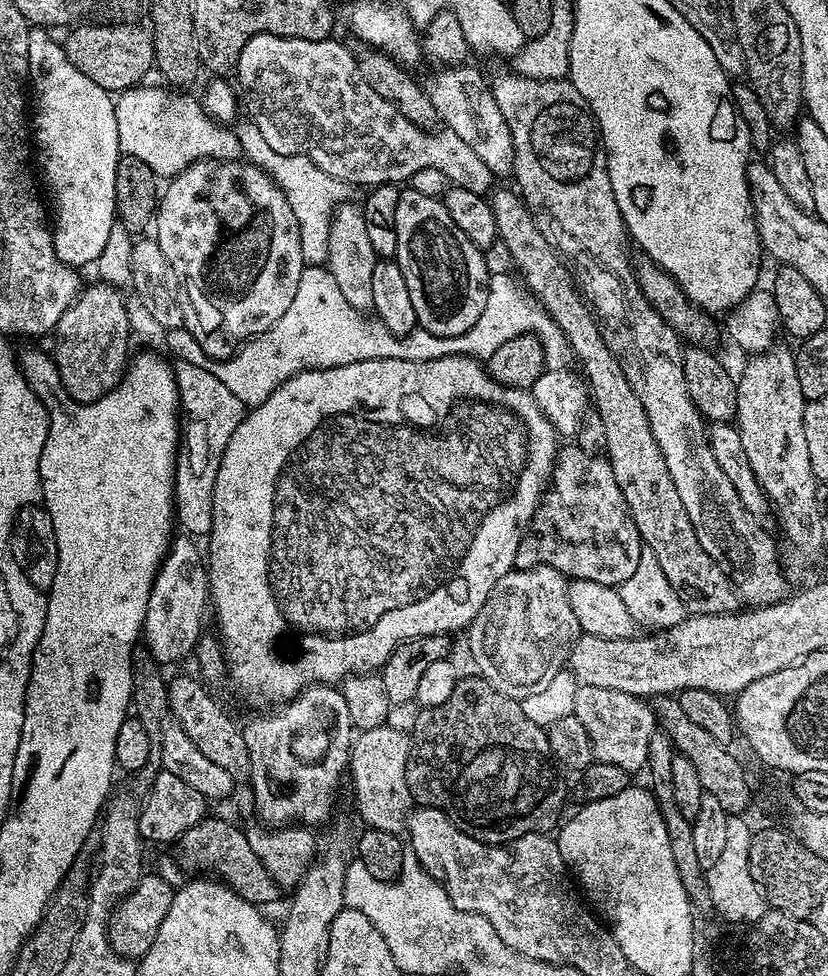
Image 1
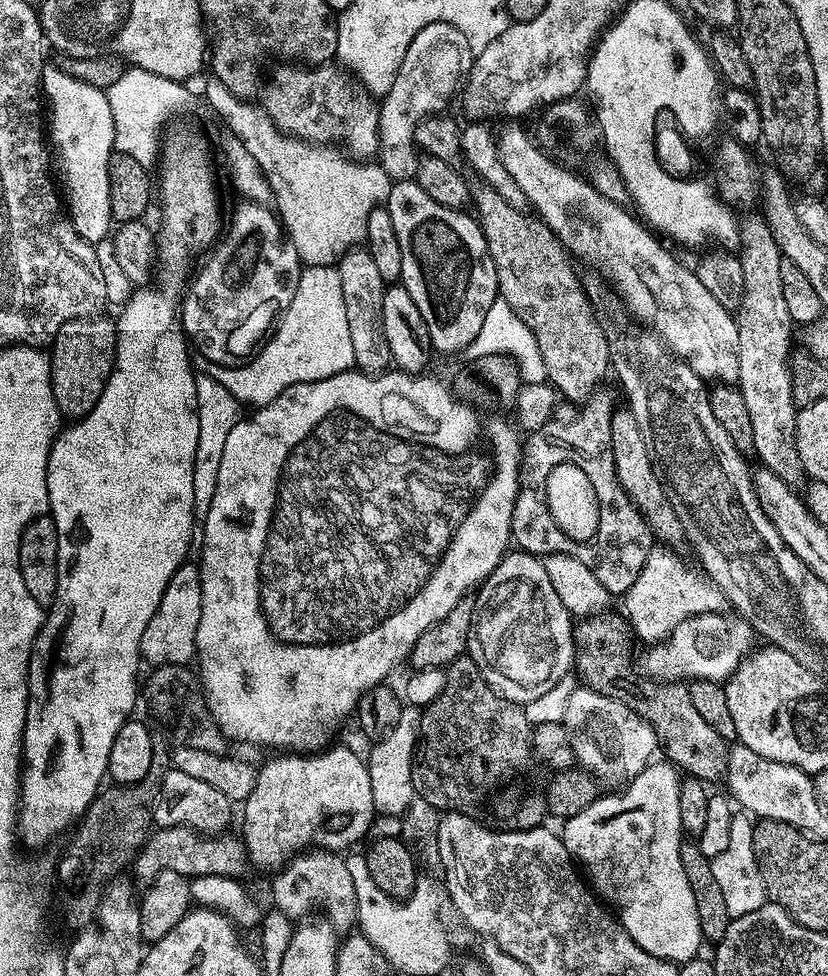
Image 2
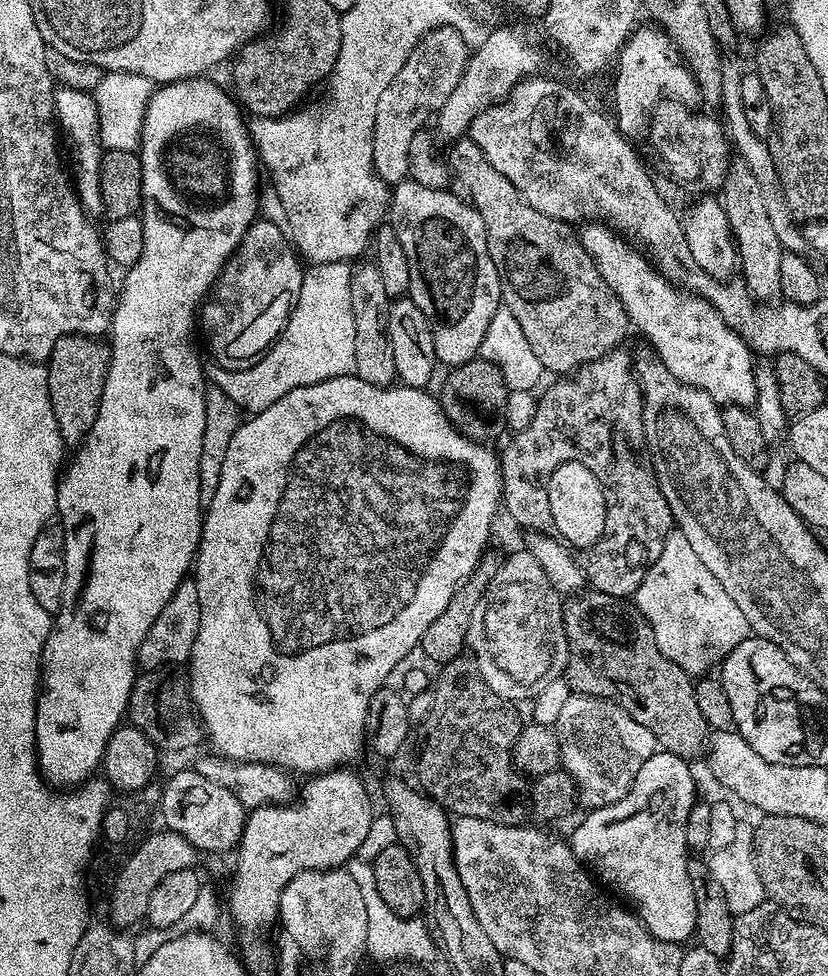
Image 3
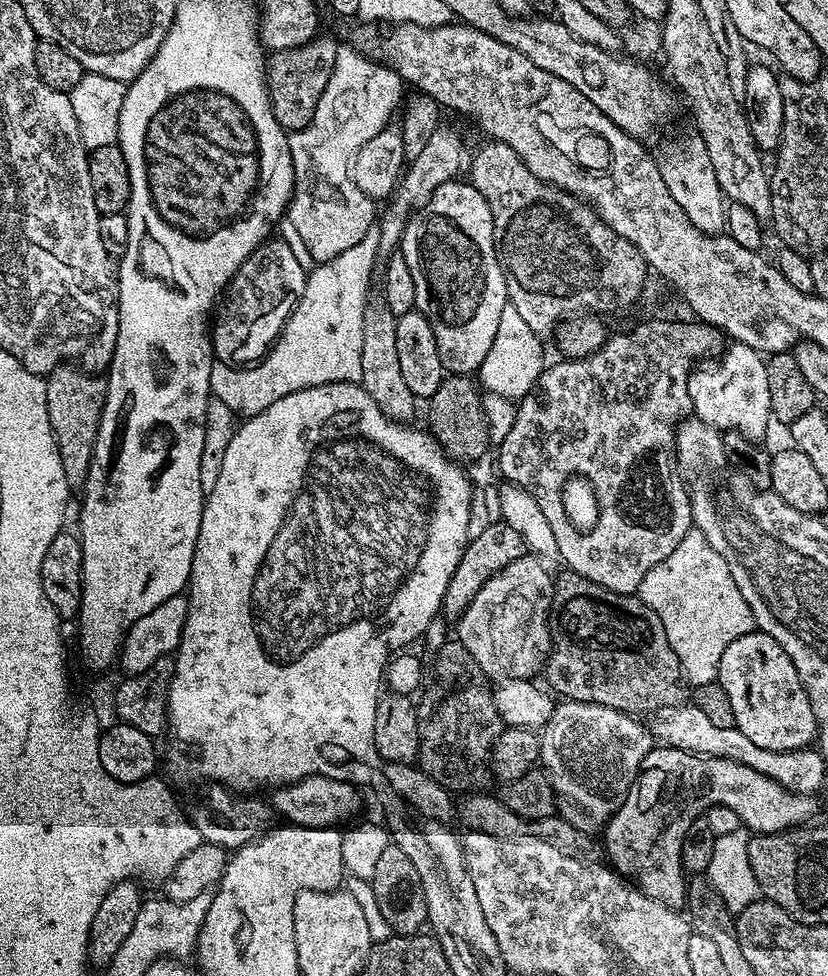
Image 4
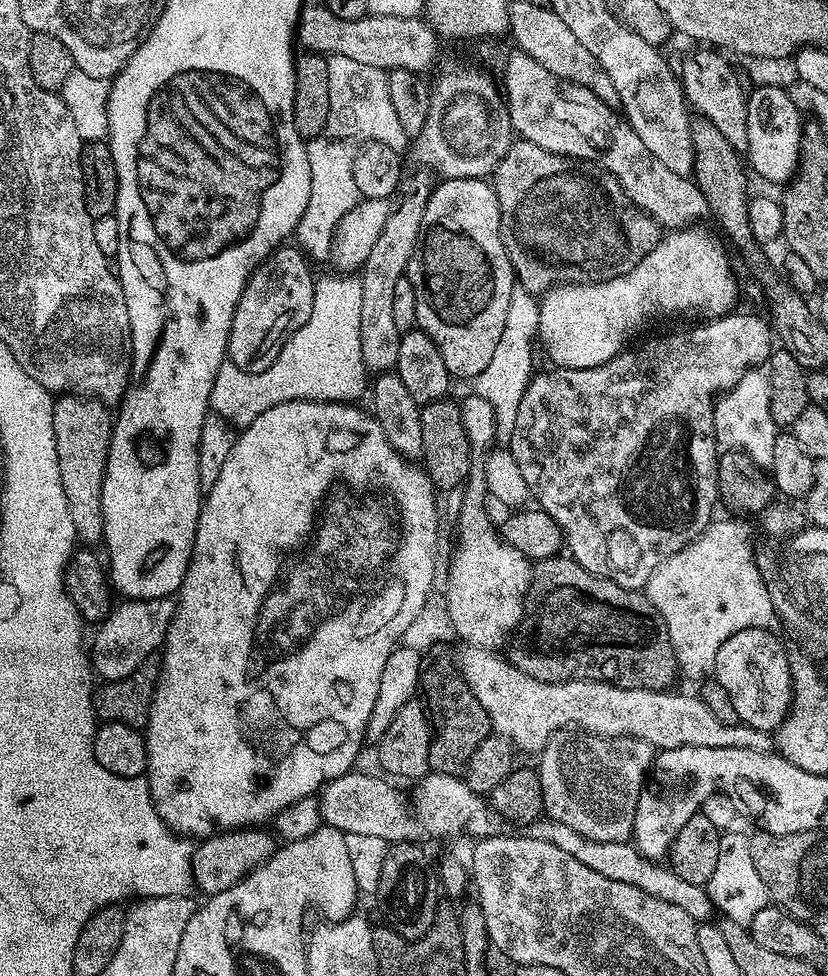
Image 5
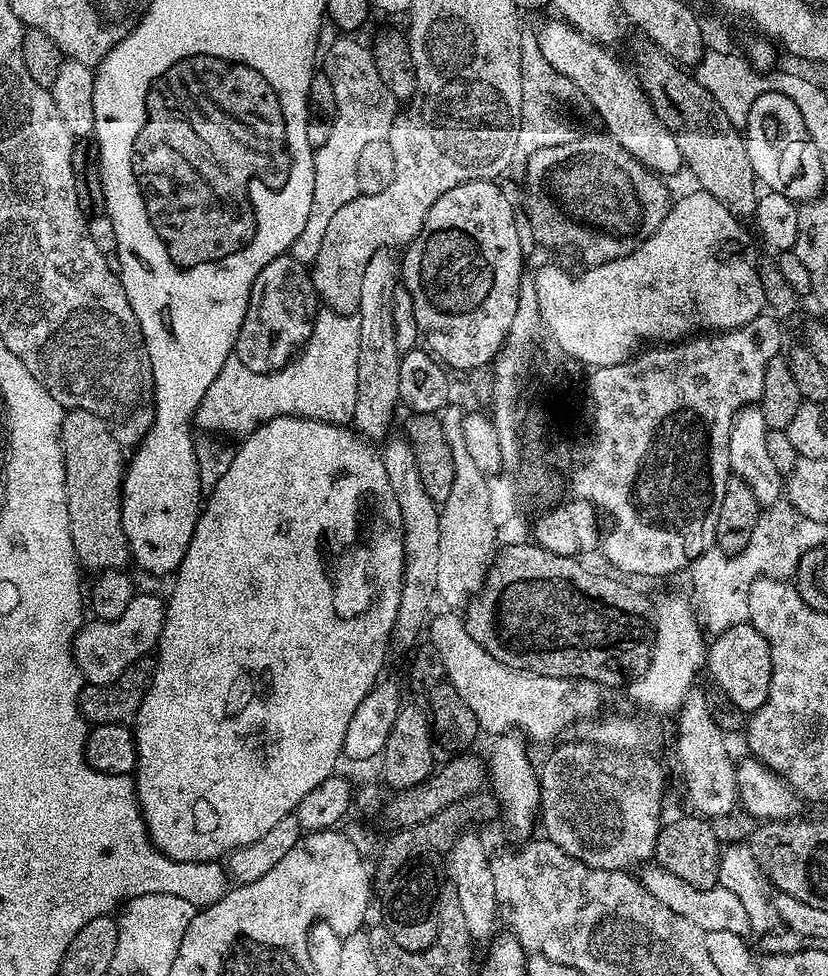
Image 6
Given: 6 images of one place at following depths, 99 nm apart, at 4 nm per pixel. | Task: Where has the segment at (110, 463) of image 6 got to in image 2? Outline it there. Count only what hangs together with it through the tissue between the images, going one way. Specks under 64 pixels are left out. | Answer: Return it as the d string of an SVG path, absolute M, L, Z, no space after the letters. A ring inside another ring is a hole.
M89 314L79 320L68 320L51 337L50 359L52 361L52 389L54 402L58 402L61 413L68 418L85 416L102 398L102 390L110 378L112 369L116 366L116 320L100 316L104 314Z

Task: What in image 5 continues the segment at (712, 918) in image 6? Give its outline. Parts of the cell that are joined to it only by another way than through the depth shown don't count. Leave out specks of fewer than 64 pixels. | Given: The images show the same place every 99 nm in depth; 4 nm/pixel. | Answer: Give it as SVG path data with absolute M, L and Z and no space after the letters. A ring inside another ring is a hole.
M547 818L531 825L530 835L535 840L550 842L560 850L566 850L566 854L578 858L578 862L590 866L590 870L598 870L598 874L606 874L606 878L614 878L614 882L626 882L630 886L638 886L638 890L654 898L662 898L662 902L670 902L670 906L678 906L681 910L686 910L686 914L690 914L697 922L707 921L708 911L713 911L712 898L701 885L686 882L686 878L678 878L678 874L671 866L663 866L653 860L645 859L631 843L594 842L578 834L576 830L570 830L565 824L558 824L555 820Z

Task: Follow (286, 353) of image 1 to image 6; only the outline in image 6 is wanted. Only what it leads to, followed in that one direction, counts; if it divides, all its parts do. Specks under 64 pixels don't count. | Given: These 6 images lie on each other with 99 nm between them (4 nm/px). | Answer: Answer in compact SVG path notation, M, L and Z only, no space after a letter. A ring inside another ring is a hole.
M324 310L317 315L312 326L312 336L307 344L299 354L288 361L285 368L280 368L276 372L255 372L242 366L242 362L235 354L229 356L222 370L218 370L218 378L214 378L210 390L206 390L206 398L202 398L198 406L195 427L208 434L243 438L255 428L261 428L263 424L279 416L305 416L311 420L347 425L354 414L354 402L358 394L359 338L360 321L355 315Z

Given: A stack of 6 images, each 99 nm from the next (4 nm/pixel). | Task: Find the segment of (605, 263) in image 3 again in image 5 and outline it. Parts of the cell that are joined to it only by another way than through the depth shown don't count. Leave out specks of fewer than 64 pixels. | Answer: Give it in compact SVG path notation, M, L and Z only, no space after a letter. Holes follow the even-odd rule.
M749 370L740 377L734 387L729 388L715 401L713 430L721 449L744 452L761 466L774 462L774 438L778 425L770 414L770 386L767 375L760 370Z

